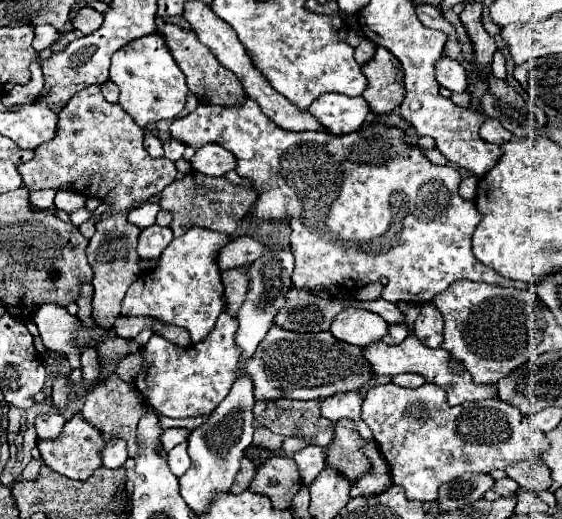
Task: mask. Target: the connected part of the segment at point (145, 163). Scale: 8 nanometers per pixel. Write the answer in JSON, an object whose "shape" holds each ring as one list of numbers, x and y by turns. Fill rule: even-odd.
{"shape":[[100,86,80,90,68,106,60,110,58,130,50,142,34,150,34,158,18,164,24,186,36,190,76,190,88,198,98,198,108,204,104,218,96,222,96,232,86,248,88,264,94,270,94,312,96,320,114,320,120,316,122,298,132,282,140,276,140,256,136,252,140,230,128,222,128,212,148,198,160,194,176,176,172,160,152,158,144,148,144,130,120,108,110,104,100,94]]}

